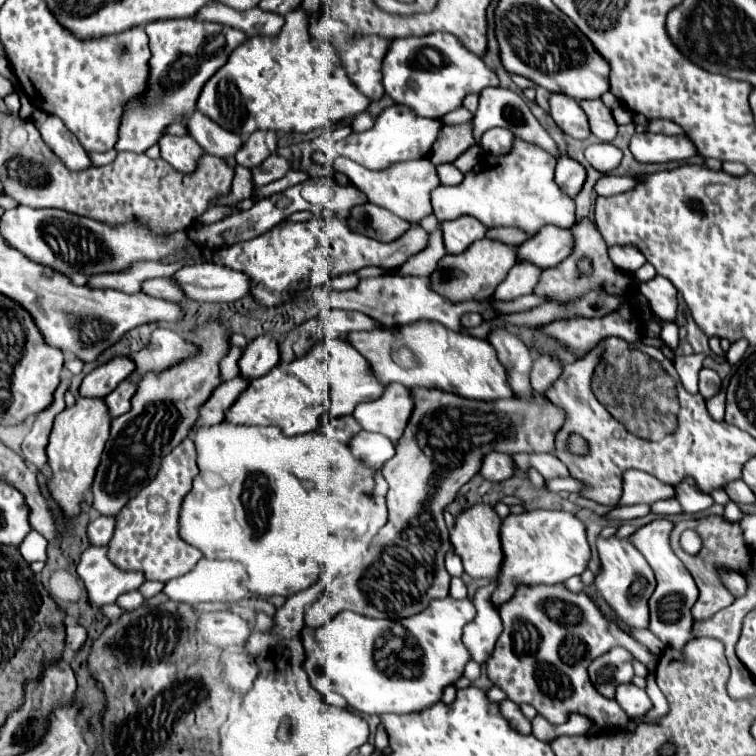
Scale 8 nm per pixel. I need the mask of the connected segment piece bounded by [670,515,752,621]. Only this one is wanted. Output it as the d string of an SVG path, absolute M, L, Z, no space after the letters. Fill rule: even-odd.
M708 515L708 517L702 517L702 519L688 519L688 521L676 523L676 527L674 527L672 535L670 535L670 543L672 543L672 549L674 549L674 553L678 555L678 559L680 559L680 561L686 565L686 569L692 573L692 577L694 577L694 581L696 581L696 585L698 585L698 591L700 591L700 597L698 597L698 601L696 601L694 607L692 607L692 617L694 617L694 621L708 619L708 617L712 617L716 611L728 607L728 605L734 601L734 597L732 597L732 595L728 593L728 589L720 583L718 573L716 573L716 565L726 565L726 567L730 567L730 569L734 569L734 571L740 571L740 573L746 571L746 563L748 563L748 559L750 559L752 554L748 545L746 545L746 541L744 541L742 529L740 529L736 523L730 523L726 521L724 517L720 517L720 515ZM686 529L696 531L696 533L700 535L700 539L702 539L702 549L700 549L696 555L686 553L686 551L682 549L682 545L680 545L680 535L682 535L682 531L686 531Z

